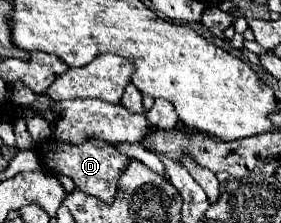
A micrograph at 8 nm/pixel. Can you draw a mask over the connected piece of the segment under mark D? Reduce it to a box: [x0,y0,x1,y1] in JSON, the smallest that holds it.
[37,139,131,203]

